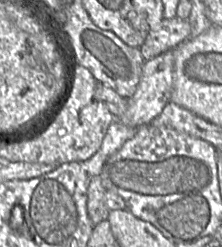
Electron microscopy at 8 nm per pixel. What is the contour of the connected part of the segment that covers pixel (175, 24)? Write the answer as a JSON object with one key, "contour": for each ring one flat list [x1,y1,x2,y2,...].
{"contour":[[177,16,172,19,164,18,158,28,151,31,141,45,141,55,145,61,151,60,187,40,190,33,188,19,183,20]]}

